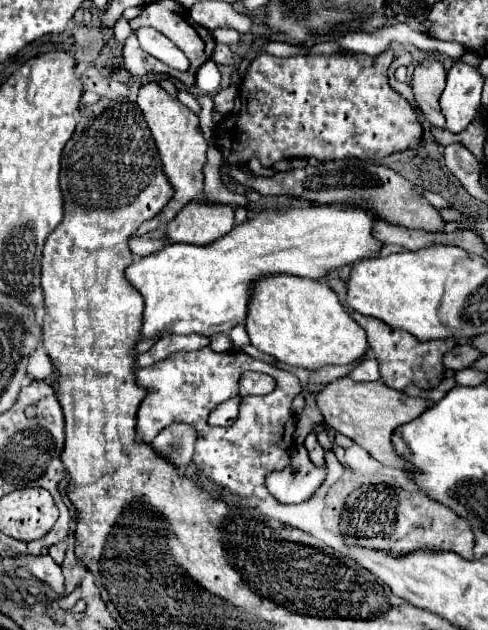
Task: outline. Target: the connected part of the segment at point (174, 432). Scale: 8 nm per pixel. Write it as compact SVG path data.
M171 424L157 434L151 442L155 450L159 450L167 460L177 464L181 470L191 462L195 450L195 430L187 424Z

